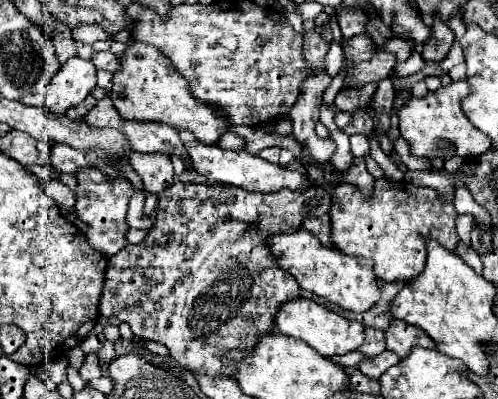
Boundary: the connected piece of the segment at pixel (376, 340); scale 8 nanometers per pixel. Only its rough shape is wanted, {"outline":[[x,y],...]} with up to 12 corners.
{"outline":[[368,327],[360,347],[366,357],[386,351],[384,331]]}

